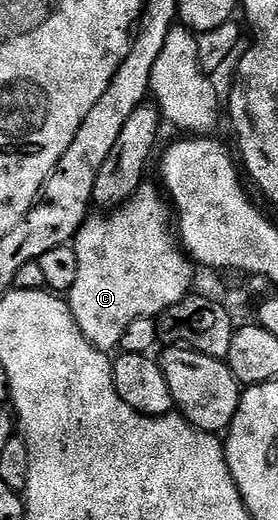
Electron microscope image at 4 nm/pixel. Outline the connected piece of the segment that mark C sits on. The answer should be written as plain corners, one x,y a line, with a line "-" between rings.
145,181
119,207
85,219
74,240
78,253
78,278
66,293
66,302
78,329
82,329
84,336
105,353
115,352
119,348
122,333
126,333
127,327
138,321
138,317
156,319
163,311
170,309
170,305
178,305
178,301
182,301
193,290
194,264
178,242
174,211
169,200
162,194
161,188
153,183

